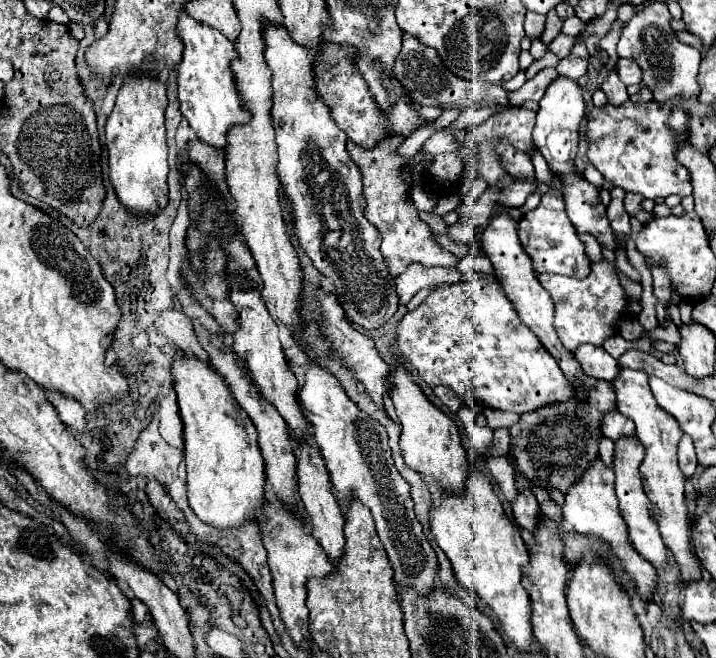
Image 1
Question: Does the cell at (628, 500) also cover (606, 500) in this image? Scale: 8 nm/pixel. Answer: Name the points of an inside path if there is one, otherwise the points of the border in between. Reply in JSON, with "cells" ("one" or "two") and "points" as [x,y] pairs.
{"cells":"two","points":[[613,467],[615,475],[614,489],[618,498],[619,512],[627,525],[630,543],[656,569]]}

